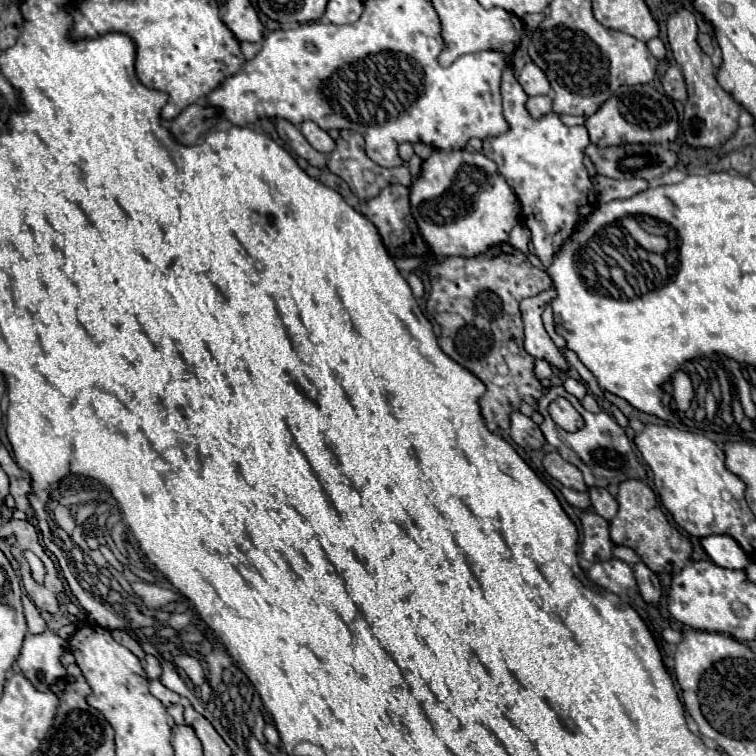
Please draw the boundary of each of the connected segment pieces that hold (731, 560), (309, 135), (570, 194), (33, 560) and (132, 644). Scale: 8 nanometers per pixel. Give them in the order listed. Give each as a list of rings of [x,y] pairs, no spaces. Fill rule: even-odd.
[[[710,535],[700,539],[706,555],[712,563],[724,569],[744,569],[750,561],[742,547],[728,535]]]
[[[302,121],[302,123],[300,123],[300,131],[302,131],[302,135],[306,137],[306,141],[308,141],[316,151],[320,151],[320,153],[330,153],[330,151],[334,149],[332,137],[330,137],[324,129],[320,129],[316,123],[312,123],[312,121]]]
[[[512,67],[502,75],[502,113],[510,125],[506,133],[484,139],[484,155],[494,159],[506,183],[522,203],[522,221],[532,233],[536,257],[544,267],[552,265],[554,253],[572,235],[578,221],[596,209],[596,195],[588,169],[584,167],[584,147],[590,143],[586,127],[566,127],[556,113],[532,119],[526,111],[528,95],[514,77]]]
[[[26,551],[26,553],[24,553],[24,557],[28,559],[28,563],[30,563],[30,567],[32,567],[32,577],[34,577],[38,583],[42,583],[44,575],[46,575],[46,569],[44,569],[42,561],[40,561],[34,553],[30,553],[30,551]]]
[[[114,631],[114,633],[112,633],[112,637],[114,637],[120,645],[124,645],[126,649],[130,649],[130,651],[140,659],[140,661],[144,661],[146,653],[142,651],[142,647],[140,647],[140,645],[138,645],[138,643],[128,635],[128,633],[124,633],[124,631]]]

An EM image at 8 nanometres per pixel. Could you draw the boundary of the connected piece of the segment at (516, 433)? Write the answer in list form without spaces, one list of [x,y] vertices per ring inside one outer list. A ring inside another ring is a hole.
[[[522,413],[510,415],[510,435],[526,451],[542,449],[544,443],[546,443],[540,427],[530,417],[526,417]]]

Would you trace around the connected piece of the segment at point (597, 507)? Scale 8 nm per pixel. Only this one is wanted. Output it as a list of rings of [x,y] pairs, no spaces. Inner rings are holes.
[[[590,487],[588,493],[590,493],[590,503],[592,503],[594,511],[598,515],[602,515],[606,521],[610,521],[616,515],[616,511],[618,511],[616,499],[602,487]]]

